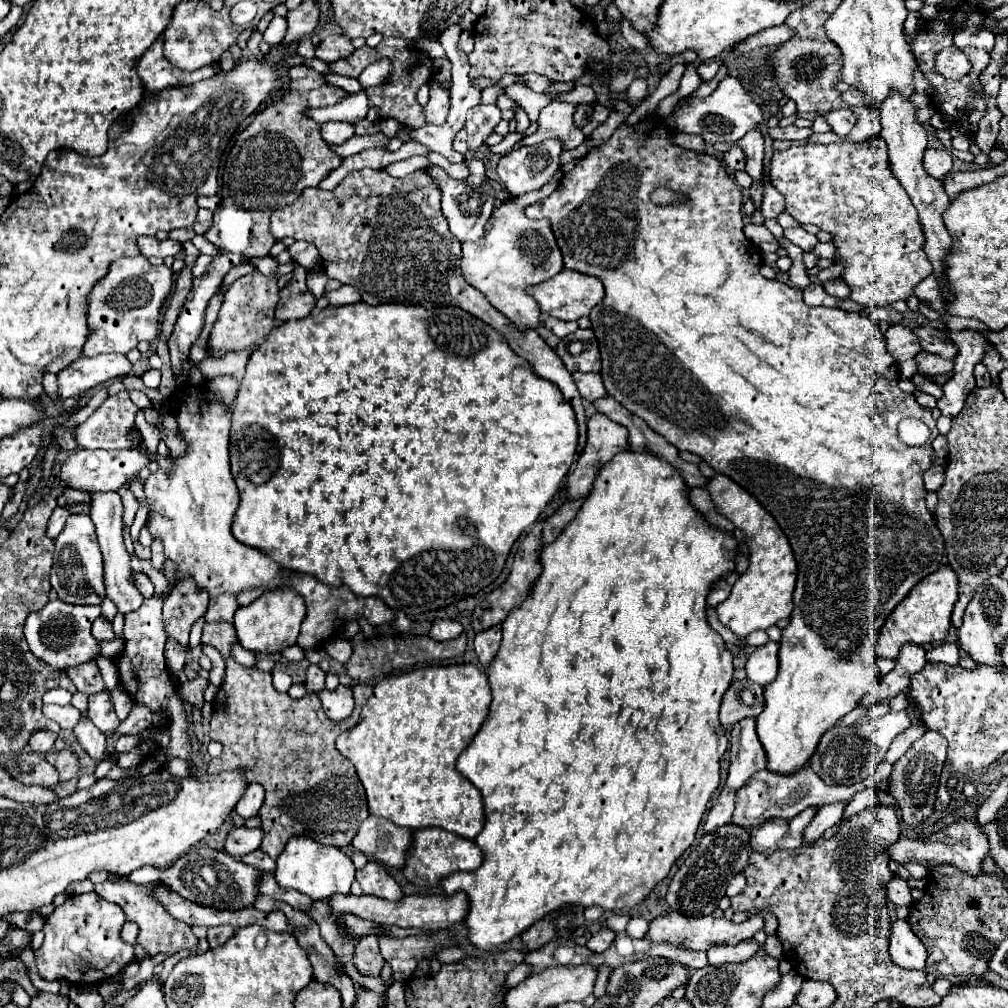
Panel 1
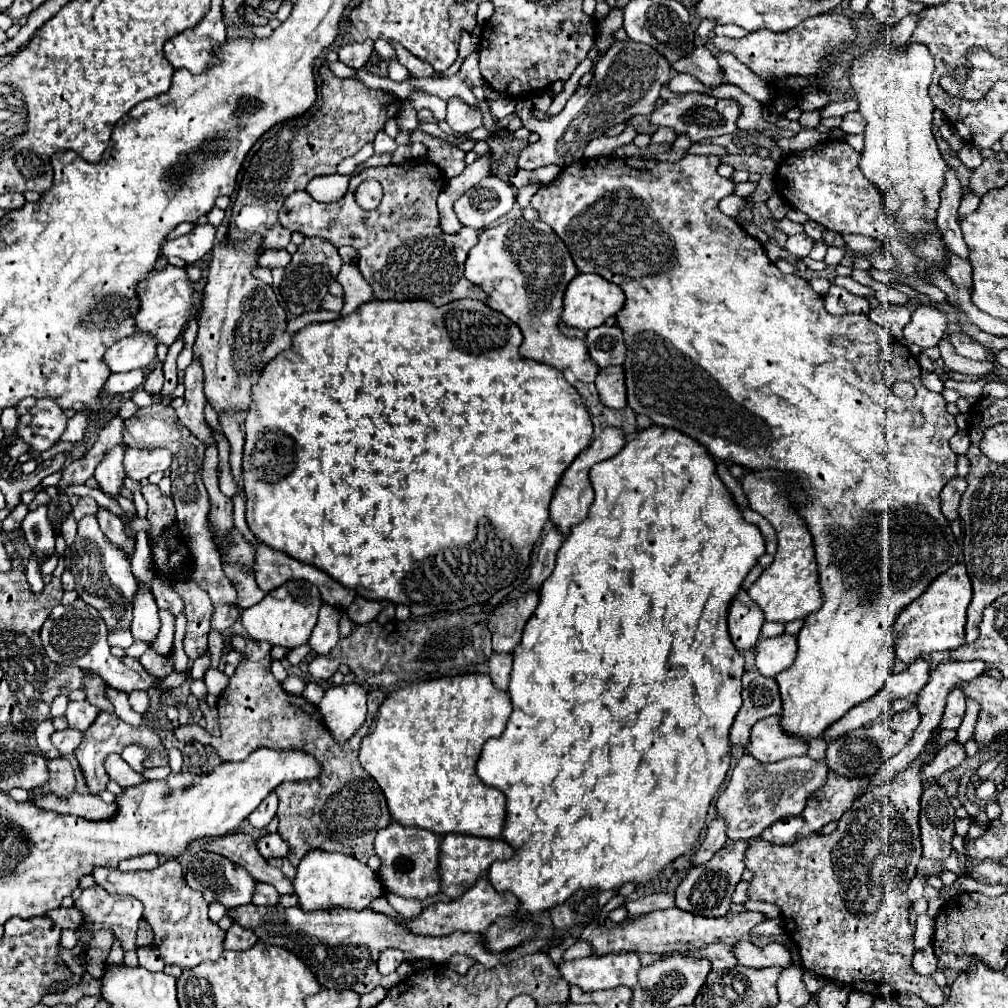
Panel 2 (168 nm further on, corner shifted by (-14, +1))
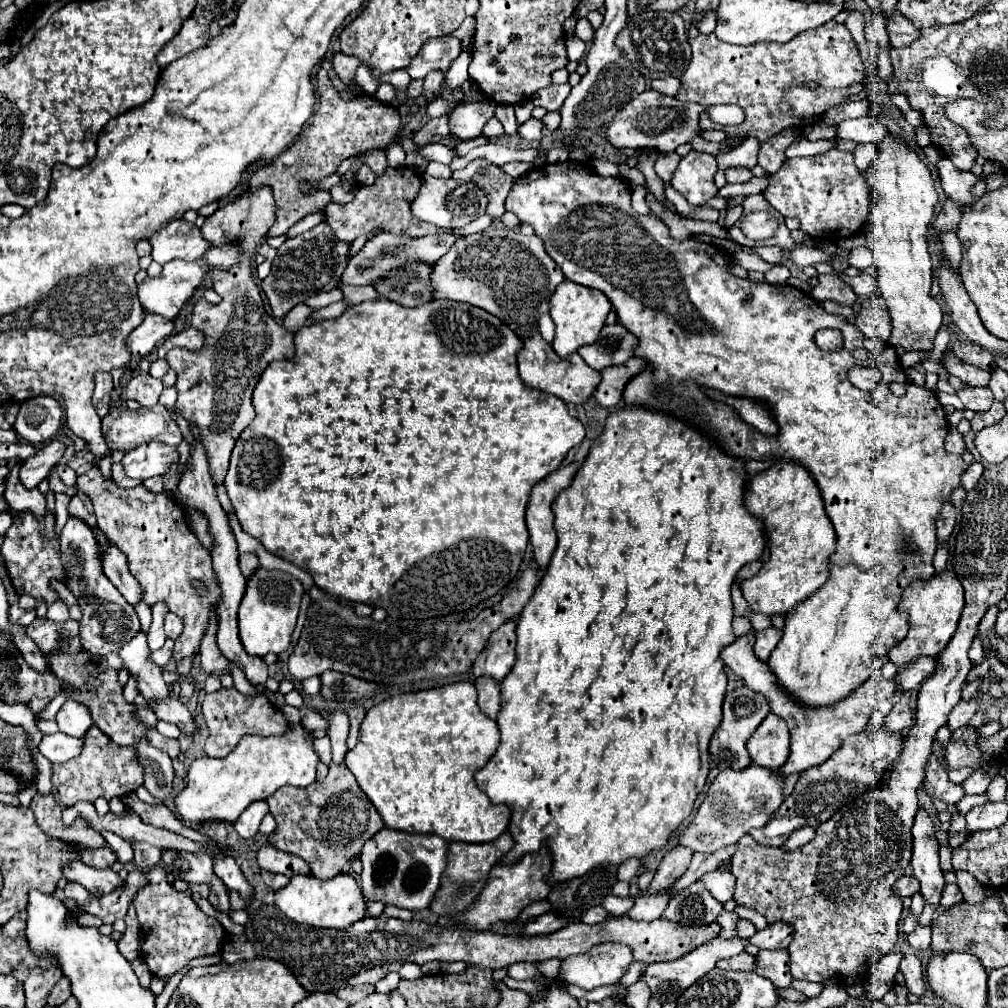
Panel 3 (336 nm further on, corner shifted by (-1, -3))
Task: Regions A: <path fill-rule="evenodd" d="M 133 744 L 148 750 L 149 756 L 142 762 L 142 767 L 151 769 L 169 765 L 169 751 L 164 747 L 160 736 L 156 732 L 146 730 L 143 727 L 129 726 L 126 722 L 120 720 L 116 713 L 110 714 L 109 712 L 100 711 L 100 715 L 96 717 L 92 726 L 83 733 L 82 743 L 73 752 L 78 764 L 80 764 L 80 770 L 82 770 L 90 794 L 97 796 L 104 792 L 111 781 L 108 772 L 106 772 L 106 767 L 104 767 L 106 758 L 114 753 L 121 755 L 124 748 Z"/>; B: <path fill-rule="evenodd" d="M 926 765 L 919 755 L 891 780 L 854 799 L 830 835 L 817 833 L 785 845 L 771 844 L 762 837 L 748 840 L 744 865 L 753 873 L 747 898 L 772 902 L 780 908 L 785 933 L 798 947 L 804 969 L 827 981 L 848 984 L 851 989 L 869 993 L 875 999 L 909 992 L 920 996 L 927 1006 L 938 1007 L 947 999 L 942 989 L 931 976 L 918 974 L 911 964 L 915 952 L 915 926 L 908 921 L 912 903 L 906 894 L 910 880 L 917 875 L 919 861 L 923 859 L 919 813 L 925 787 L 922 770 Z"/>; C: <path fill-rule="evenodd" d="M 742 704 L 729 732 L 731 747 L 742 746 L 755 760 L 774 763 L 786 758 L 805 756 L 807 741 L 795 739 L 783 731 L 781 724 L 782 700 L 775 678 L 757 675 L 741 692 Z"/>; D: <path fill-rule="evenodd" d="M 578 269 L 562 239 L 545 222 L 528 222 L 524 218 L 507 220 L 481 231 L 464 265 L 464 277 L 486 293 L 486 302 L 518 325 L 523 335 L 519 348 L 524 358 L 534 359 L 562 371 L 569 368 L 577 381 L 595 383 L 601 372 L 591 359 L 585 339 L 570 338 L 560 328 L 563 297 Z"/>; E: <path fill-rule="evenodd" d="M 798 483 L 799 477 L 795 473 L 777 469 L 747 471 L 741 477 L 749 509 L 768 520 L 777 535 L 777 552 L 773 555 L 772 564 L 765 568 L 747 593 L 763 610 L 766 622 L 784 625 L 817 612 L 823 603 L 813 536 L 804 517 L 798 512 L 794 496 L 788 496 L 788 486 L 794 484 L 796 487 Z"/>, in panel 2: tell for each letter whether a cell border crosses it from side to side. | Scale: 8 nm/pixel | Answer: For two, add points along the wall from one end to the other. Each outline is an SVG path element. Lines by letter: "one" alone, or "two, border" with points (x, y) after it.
A: one
B: one
C: two, border (780, 715), (769, 715), (760, 719), (750, 730), (746, 749)
D: one
E: one

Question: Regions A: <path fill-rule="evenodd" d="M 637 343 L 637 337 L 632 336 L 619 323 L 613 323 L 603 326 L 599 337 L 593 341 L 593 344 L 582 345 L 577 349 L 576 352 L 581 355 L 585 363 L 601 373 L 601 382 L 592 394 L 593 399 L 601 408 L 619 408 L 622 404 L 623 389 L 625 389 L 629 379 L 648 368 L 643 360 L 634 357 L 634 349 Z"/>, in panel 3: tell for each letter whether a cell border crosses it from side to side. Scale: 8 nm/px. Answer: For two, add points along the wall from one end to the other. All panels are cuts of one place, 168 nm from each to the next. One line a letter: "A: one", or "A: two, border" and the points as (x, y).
A: two, border (633, 357), (624, 363), (608, 365), (600, 371)

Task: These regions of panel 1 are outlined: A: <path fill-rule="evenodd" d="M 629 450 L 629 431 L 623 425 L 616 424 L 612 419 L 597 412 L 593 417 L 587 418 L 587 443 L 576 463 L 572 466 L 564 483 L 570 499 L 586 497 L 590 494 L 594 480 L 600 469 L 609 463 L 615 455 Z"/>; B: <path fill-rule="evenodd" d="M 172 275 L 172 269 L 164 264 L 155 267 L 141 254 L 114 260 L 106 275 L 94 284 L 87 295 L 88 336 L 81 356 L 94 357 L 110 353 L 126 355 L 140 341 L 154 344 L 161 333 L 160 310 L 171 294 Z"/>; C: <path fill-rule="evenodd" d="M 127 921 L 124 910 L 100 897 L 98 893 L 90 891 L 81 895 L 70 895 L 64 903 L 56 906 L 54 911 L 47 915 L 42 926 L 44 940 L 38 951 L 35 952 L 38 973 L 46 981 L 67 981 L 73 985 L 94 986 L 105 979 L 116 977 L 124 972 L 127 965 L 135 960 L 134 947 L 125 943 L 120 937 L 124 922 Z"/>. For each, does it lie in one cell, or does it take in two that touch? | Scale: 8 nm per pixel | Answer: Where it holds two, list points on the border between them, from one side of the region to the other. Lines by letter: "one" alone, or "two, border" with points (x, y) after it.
A: one
B: one
C: one

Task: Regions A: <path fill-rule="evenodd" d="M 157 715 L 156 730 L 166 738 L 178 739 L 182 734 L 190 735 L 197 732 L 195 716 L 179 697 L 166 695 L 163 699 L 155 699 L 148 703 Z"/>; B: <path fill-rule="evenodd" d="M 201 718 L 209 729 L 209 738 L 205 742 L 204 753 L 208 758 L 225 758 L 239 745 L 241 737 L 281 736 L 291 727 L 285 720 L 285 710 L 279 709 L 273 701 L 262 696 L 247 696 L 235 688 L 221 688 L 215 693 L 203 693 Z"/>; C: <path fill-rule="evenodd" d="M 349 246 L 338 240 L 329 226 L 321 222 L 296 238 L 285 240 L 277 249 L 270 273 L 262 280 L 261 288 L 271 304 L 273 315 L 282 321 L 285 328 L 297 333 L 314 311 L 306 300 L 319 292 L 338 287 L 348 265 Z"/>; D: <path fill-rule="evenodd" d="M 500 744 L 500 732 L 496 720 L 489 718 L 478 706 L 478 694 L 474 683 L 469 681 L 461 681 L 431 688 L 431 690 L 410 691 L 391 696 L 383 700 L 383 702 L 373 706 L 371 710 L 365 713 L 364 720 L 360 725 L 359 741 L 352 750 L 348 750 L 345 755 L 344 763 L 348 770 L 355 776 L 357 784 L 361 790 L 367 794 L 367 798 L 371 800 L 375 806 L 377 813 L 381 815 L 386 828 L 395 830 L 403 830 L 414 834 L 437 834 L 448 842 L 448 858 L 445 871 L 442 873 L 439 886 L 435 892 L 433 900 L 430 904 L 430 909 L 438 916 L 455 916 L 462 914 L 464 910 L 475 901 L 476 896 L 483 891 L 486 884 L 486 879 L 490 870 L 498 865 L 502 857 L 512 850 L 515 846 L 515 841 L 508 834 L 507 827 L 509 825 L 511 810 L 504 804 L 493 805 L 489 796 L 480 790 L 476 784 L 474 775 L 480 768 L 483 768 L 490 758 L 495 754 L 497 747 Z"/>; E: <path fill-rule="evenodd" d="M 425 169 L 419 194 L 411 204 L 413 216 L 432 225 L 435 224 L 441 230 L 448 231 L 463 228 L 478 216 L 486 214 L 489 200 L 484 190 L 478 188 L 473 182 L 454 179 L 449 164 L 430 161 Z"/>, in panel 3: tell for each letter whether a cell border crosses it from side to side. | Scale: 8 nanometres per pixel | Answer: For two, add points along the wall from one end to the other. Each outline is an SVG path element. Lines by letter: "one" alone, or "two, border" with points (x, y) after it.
A: two, border (158, 720), (161, 719), (173, 723), (182, 733)
B: one
C: two, border (305, 303), (298, 303), (280, 319)
D: two, border (506, 831), (491, 841), (450, 841), (448, 843)
E: two, border (424, 174), (439, 178), (451, 177)

